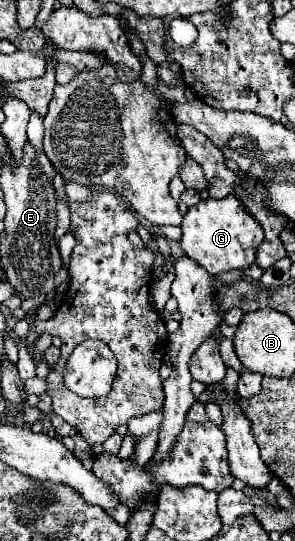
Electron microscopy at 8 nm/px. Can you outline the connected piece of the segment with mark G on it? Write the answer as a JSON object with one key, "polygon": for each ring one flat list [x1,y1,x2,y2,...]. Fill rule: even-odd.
{"polygon":[[229,195,221,201,201,199,197,205,189,207,189,213,181,223,183,253,195,259,211,275,221,275,231,269,247,269,255,263,255,249,263,241,261,225,243,209,241,201,235,195]]}

